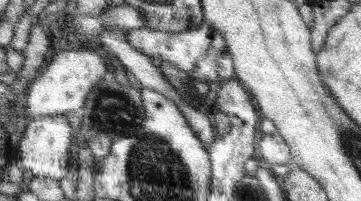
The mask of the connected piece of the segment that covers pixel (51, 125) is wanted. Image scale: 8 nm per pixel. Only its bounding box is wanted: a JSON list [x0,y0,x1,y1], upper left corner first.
[18,114,73,180]

